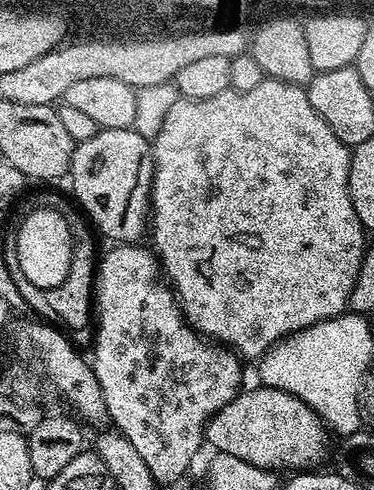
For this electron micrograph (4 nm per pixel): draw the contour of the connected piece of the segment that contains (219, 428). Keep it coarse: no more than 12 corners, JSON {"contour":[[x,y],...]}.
{"contour":[[281,389],[240,390],[208,444],[249,465],[315,469],[328,428]]}

